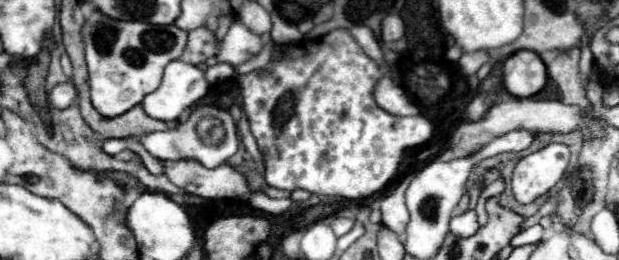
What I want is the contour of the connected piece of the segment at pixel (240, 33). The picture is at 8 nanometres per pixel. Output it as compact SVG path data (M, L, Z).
M233 22L227 36L221 42L221 54L217 54L217 60L237 66L257 56L261 48L263 48L261 38L257 34L253 34L251 30L245 30L241 22Z

